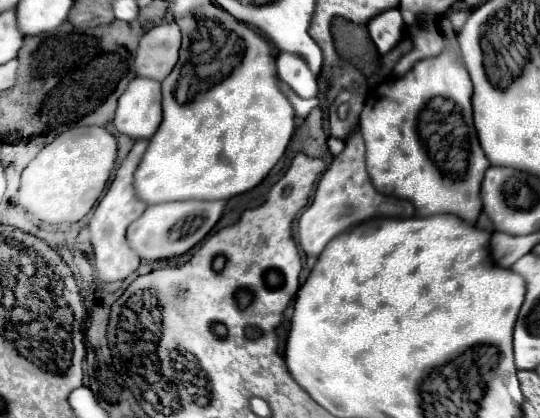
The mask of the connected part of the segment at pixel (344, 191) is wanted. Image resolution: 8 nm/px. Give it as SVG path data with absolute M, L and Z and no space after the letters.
M354 132L346 140L344 152L336 156L332 164L328 166L328 170L322 174L316 186L312 204L298 218L298 246L306 252L306 256L318 256L326 248L326 244L332 238L336 238L340 232L378 216L408 218L408 216L414 216L414 206L408 200L398 200L398 198L390 198L376 192L364 164L362 134Z

